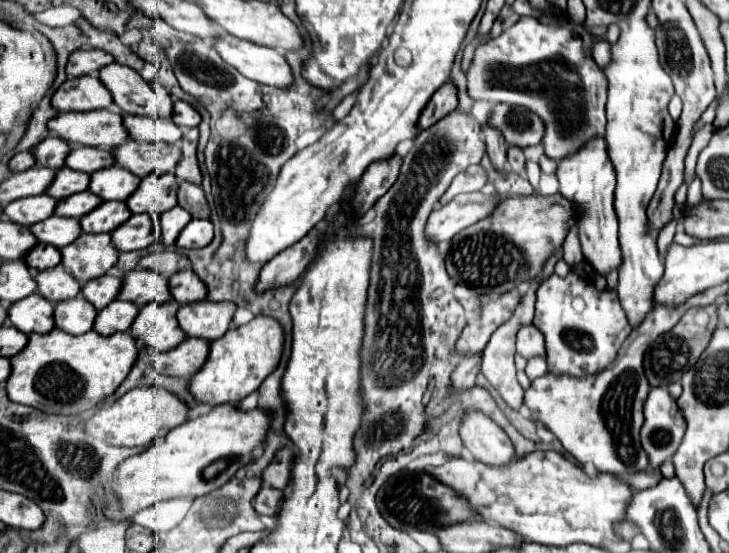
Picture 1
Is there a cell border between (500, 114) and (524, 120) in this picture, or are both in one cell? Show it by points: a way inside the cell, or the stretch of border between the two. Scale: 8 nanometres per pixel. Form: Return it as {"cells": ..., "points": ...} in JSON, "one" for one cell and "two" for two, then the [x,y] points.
{"cells":"one","points":[[504,122]]}

